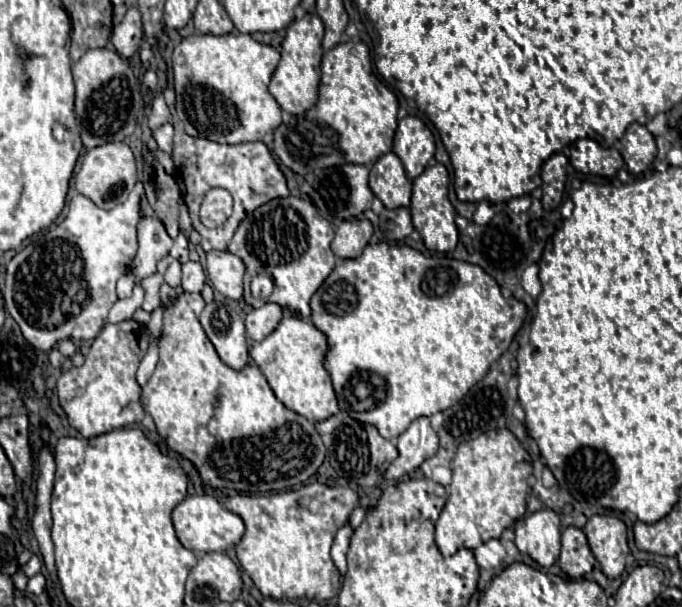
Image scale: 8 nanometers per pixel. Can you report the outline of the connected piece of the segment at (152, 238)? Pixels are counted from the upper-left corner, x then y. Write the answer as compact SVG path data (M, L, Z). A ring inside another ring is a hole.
M143 216L137 224L137 236L139 236L139 250L133 260L133 274L137 280L155 274L155 266L161 258L165 258L173 246L173 240L169 238L165 226L157 218Z

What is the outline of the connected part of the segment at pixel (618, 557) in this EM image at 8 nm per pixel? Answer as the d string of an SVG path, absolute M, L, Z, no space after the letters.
M591 516L583 526L589 548L599 560L601 570L607 578L617 578L625 570L625 558L629 554L627 546L627 526L615 516Z

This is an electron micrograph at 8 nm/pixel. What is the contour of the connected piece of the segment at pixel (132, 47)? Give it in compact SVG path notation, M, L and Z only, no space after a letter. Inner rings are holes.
M129 8L123 22L117 24L113 28L113 36L111 42L115 46L115 50L123 56L123 58L131 58L137 52L137 44L141 42L141 14L137 8Z

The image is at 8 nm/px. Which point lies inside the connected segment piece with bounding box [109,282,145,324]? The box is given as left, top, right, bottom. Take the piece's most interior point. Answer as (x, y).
(122, 310)

